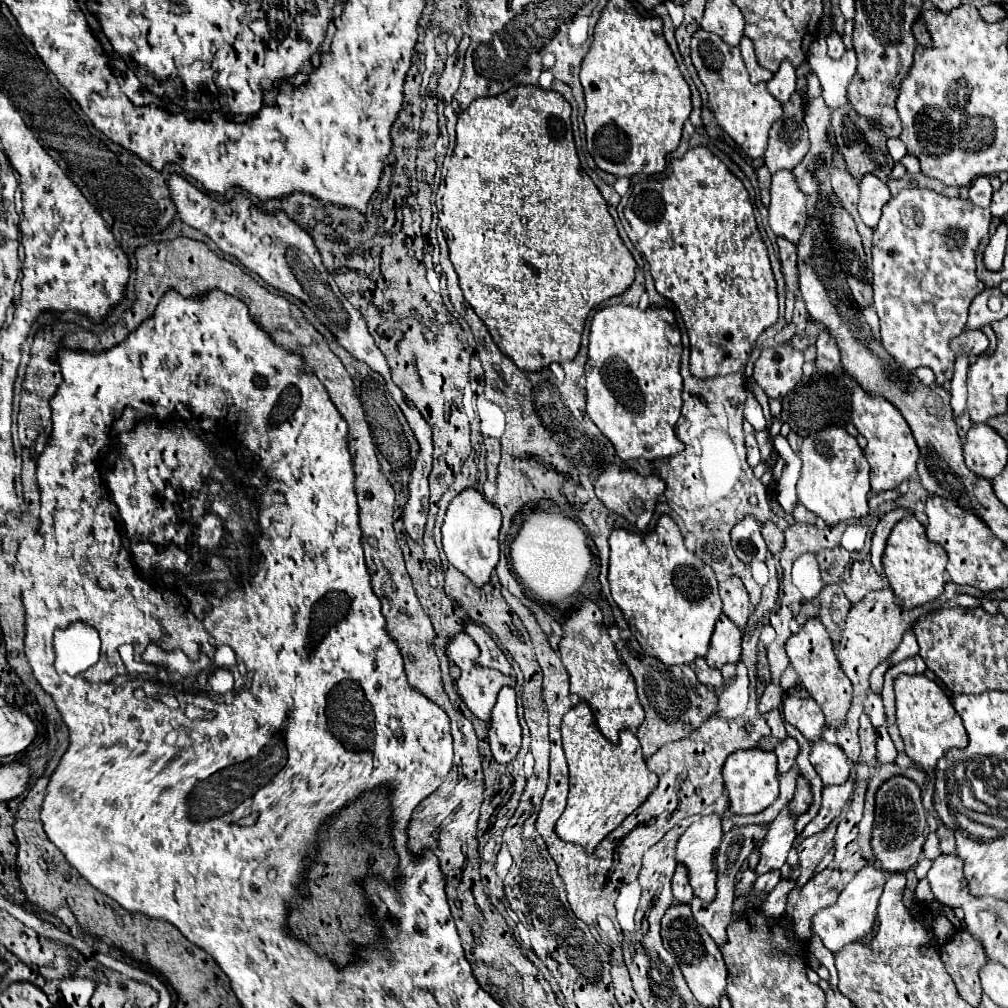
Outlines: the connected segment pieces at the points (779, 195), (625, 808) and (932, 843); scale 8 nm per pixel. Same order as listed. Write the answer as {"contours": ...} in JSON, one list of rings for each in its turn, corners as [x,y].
{"contours":[[[[791,172],[773,174],[769,226],[775,236],[781,236],[793,244],[799,242],[807,224],[807,196],[799,192]]],[[[587,702],[571,708],[561,722],[563,750],[569,764],[569,800],[557,820],[555,834],[571,844],[583,846],[587,852],[613,832],[631,812],[635,812],[647,796],[657,788],[657,776],[647,770],[641,744],[631,730],[621,732],[621,740],[611,744],[597,728],[595,716]]],[[[930,833],[923,846],[922,856],[930,860],[937,858],[937,856],[941,854],[939,842],[939,838],[937,838],[936,834]]]]}

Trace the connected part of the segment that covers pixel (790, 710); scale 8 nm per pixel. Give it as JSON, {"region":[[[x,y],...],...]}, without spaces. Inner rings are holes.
{"region":[[[789,696],[783,702],[783,716],[809,742],[815,742],[815,740],[821,738],[821,732],[823,732],[823,726],[825,726],[825,716],[823,716],[821,708],[813,700]]]}

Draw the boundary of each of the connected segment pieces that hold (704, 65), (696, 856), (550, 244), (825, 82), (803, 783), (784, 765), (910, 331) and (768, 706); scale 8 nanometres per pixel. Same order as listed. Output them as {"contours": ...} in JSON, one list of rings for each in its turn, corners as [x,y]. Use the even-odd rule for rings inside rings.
{"contours":[[[[697,30],[691,38],[691,60],[697,76],[709,92],[709,106],[721,130],[727,132],[751,158],[763,157],[768,144],[769,128],[783,114],[783,106],[769,92],[765,92],[765,84],[753,86],[749,82],[739,48],[723,44],[719,36]]],[[[709,814],[703,816],[699,822],[691,824],[685,834],[679,838],[677,844],[677,862],[685,864],[689,872],[689,882],[693,886],[693,894],[705,902],[715,900],[715,882],[717,882],[717,872],[715,872],[715,854],[721,844],[723,832],[721,832],[721,816],[719,814]]],[[[515,86],[503,94],[497,94],[493,98],[479,98],[463,116],[459,116],[457,122],[457,142],[455,150],[449,156],[445,170],[443,170],[443,182],[445,192],[441,196],[441,208],[439,208],[439,226],[445,234],[445,240],[449,244],[451,262],[455,266],[455,272],[459,276],[459,286],[465,296],[465,300],[471,304],[475,314],[483,320],[489,334],[493,336],[499,350],[509,356],[519,370],[525,372],[539,372],[543,368],[549,368],[549,364],[567,362],[573,360],[579,352],[581,334],[585,326],[585,318],[589,312],[599,306],[601,302],[623,294],[635,280],[635,260],[631,252],[621,242],[615,222],[607,210],[607,204],[593,184],[593,180],[581,170],[575,142],[573,142],[573,130],[571,130],[571,104],[553,90],[543,90],[539,86]]],[[[817,36],[809,48],[807,62],[821,82],[823,100],[827,102],[827,106],[831,108],[845,106],[847,104],[847,94],[845,94],[847,84],[851,82],[855,68],[857,68],[855,52],[847,50],[839,60],[833,60],[827,56],[826,38]]],[[[799,774],[799,778],[797,778],[797,790],[795,790],[795,794],[793,794],[791,802],[789,802],[789,804],[791,804],[791,812],[793,812],[795,816],[801,816],[801,814],[805,814],[805,812],[809,810],[811,802],[813,802],[811,784],[809,784],[807,778],[803,778],[803,776]]],[[[787,736],[785,740],[781,740],[781,742],[777,744],[775,754],[777,754],[777,770],[779,770],[779,774],[785,774],[787,770],[793,768],[795,758],[797,758],[797,754],[799,754],[799,744],[797,744],[797,740],[791,738],[791,736]]],[[[911,188],[911,190],[903,190],[899,192],[897,196],[893,196],[885,206],[883,206],[883,216],[877,224],[877,228],[873,230],[873,248],[871,248],[871,254],[873,254],[873,260],[871,260],[871,270],[873,270],[873,282],[871,282],[871,288],[873,288],[873,304],[877,308],[877,316],[879,316],[879,322],[881,322],[881,340],[883,340],[883,346],[885,350],[907,370],[917,370],[921,366],[927,366],[935,372],[937,376],[937,384],[945,384],[951,380],[953,376],[953,366],[955,366],[955,354],[951,352],[949,348],[949,340],[953,336],[959,336],[965,328],[965,322],[967,322],[967,308],[971,304],[971,300],[983,292],[983,282],[977,278],[975,274],[975,252],[981,244],[981,240],[987,236],[989,232],[989,222],[991,222],[991,212],[989,208],[979,208],[975,204],[971,204],[969,200],[961,200],[961,198],[947,198],[947,196],[941,196],[941,194],[935,194],[931,190],[925,190],[925,188]]],[[[769,684],[769,686],[765,688],[765,692],[763,692],[763,696],[761,696],[759,702],[757,702],[759,714],[765,714],[765,712],[777,708],[779,702],[781,702],[781,692],[783,692],[783,688],[781,688],[779,684]]]]}

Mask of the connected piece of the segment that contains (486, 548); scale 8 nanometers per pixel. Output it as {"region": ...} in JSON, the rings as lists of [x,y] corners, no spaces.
{"region":[[[467,488],[457,494],[447,508],[441,526],[443,550],[449,564],[453,564],[461,574],[465,574],[477,588],[483,588],[489,582],[491,572],[499,562],[499,528],[499,510],[491,502],[487,502],[475,488]]]}

